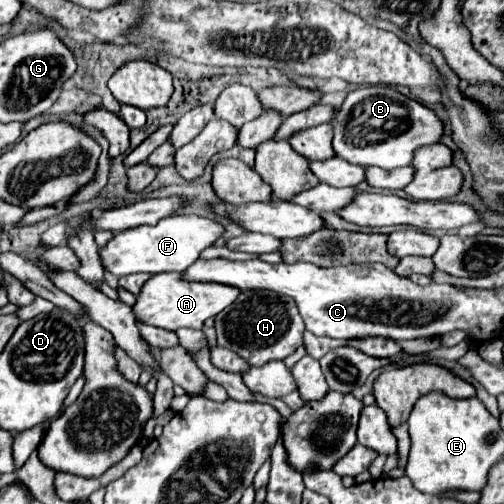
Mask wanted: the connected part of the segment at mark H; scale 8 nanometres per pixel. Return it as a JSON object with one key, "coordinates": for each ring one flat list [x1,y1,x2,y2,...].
{"coordinates":[[268,290,240,292,236,302,232,302,232,306,224,308,216,316,214,326,218,334,218,344,236,352,250,366,262,366,268,360,284,360,298,346,302,346,304,334,304,322,292,298]]}

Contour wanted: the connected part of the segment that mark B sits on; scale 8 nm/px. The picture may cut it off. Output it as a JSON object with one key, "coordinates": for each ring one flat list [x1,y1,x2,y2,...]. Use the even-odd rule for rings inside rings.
{"coordinates":[[364,86,348,94,344,100,342,108,338,110,334,118,334,154,342,160,348,160,350,164,360,164,360,166,378,166,384,170,408,166,412,162,412,154,420,146,436,144,438,138,442,136,442,122,436,118,432,110,422,106,420,102,392,90,390,86]]}

